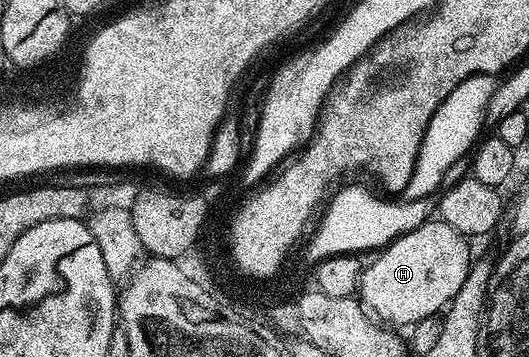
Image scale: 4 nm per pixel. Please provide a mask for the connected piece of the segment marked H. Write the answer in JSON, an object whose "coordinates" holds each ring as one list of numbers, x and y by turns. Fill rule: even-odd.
{"coordinates":[[428,219,415,230,400,234,372,265,364,268,358,300,368,314,391,327,410,327,421,319,436,316,446,310,469,275,473,256,467,245,470,245,468,238,453,227,438,219]]}

